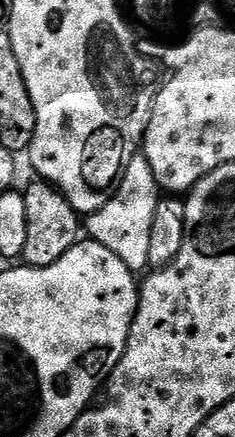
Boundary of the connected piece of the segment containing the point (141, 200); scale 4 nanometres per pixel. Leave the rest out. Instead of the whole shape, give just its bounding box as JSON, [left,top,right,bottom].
[86,152,162,272]

